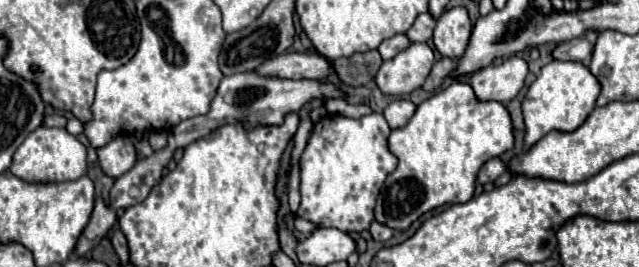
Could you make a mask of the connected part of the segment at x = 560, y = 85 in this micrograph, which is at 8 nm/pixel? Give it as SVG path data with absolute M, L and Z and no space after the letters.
M550 61L542 67L536 81L530 85L524 101L524 123L526 123L526 147L532 147L552 129L572 131L578 129L590 111L596 107L600 95L600 81L590 73L590 69L578 61Z

